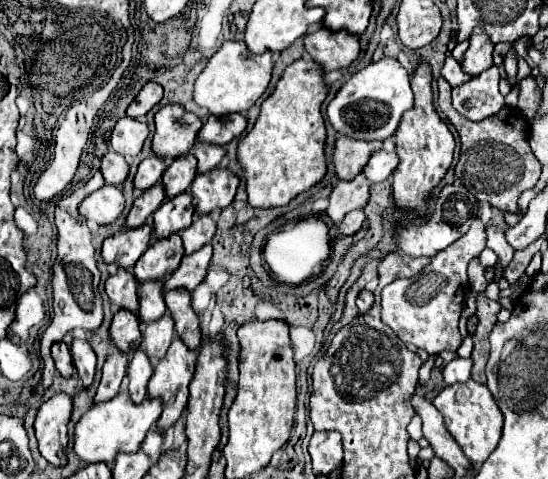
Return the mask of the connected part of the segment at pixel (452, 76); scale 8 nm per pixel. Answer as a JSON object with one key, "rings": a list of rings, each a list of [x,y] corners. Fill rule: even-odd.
{"rings":[[[451,56],[446,58],[440,74],[450,83],[452,87],[459,86],[472,78],[461,69],[460,65]]]}

